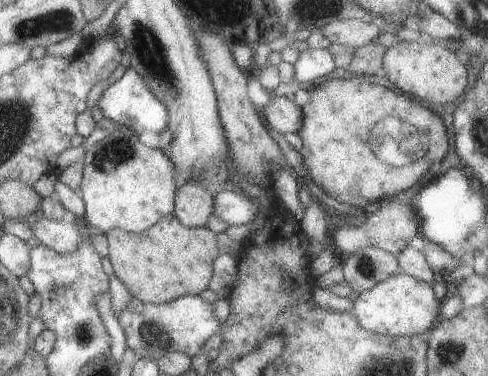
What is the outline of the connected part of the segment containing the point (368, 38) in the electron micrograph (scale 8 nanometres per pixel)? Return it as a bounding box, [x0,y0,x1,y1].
[320,19,382,48]

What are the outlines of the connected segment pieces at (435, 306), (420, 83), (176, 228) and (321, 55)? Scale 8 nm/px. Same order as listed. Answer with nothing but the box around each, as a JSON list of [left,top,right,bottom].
[[349,273,441,337],[383,38,468,104],[106,214,222,303],[291,48,337,84]]

